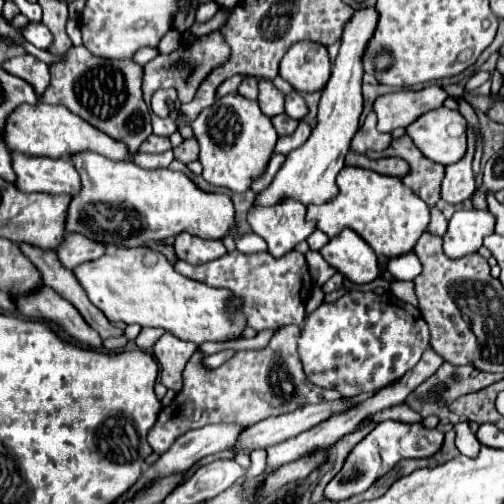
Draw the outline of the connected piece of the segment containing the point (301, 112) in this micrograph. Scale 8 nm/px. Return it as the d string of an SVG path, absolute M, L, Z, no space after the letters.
M291 92L287 98L285 98L285 112L295 118L295 120L303 120L309 112L307 108L307 102L305 98L299 94L299 92Z

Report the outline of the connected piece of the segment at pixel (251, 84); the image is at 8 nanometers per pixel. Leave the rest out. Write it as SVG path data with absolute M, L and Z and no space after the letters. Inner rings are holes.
M245 78L243 84L239 86L239 94L249 98L249 100L257 100L259 96L259 88L257 88L257 80L255 78Z

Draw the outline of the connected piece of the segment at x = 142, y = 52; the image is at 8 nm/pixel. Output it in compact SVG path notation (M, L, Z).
M139 48L139 50L133 54L133 60L135 60L137 64L145 66L145 64L147 64L149 60L153 60L157 54L159 54L159 52L157 52L155 48Z

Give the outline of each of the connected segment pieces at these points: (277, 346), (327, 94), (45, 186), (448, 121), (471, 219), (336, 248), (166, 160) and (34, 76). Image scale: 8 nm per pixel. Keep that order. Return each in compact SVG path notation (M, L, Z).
M283 326L273 334L265 348L239 350L231 360L215 370L205 370L201 366L203 354L195 352L185 366L181 394L167 410L161 410L157 426L153 426L153 430L149 432L149 444L153 446L153 450L157 454L163 454L165 450L169 450L177 436L205 424L245 422L245 426L253 426L269 416L297 410L307 402L317 404L329 398L339 398L341 394L337 394L337 390L319 388L307 380L297 354L299 336L299 326Z
M357 10L351 22L345 26L343 34L343 44L337 56L337 62L333 64L331 78L323 90L321 102L319 102L319 116L317 116L317 126L313 128L309 140L299 146L297 150L287 154L287 160L283 162L281 170L275 174L273 182L257 192L253 206L275 206L287 198L297 200L305 206L311 204L325 204L331 198L337 196L337 184L335 176L339 170L345 166L345 156L349 152L351 138L357 132L359 126L359 116L363 110L363 98L361 98L361 76L363 76L363 66L361 66L361 56L363 50L373 36L373 30L377 26L377 10Z
M11 152L13 160L13 172L17 176L15 186L21 192L47 192L47 194L77 194L79 190L79 174L73 168L73 164L67 158L39 158L39 156L27 156L27 154L15 154Z
M437 108L407 126L415 146L443 166L459 162L467 152L467 124L459 110Z
M457 210L443 236L443 250L449 258L461 258L477 252L485 236L493 234L495 216L489 210Z
M343 230L327 246L323 246L321 256L329 262L329 266L333 266L339 274L357 286L369 284L381 274L377 254L373 254L367 242L357 238L357 234L351 230Z
M169 150L165 154L145 154L145 152L139 152L133 160L139 166L145 166L145 168L167 168L173 158L175 158L173 150Z
M31 54L27 56L17 56L17 58L9 58L5 60L3 68L9 74L15 74L19 78L23 78L25 82L29 82L37 94L37 98L43 96L45 88L49 86L49 66L45 62L39 62L37 58L33 58Z

